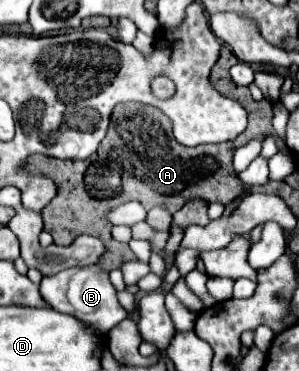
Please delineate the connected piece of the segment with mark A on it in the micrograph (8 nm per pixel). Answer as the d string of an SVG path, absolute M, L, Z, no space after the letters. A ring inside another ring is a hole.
M222 46L222 56L220 56L220 62L216 62L216 66L212 68L210 72L210 84L224 96L240 102L244 106L244 110L248 112L248 128L242 132L242 136L238 136L236 140L230 140L230 142L222 142L222 144L202 144L202 146L196 146L196 148L186 148L186 146L180 146L176 142L176 138L172 138L172 122L156 108L152 106L144 106L144 104L138 104L138 102L128 102L128 104L118 104L112 112L112 118L110 118L110 126L108 126L108 134L104 138L104 142L98 146L98 152L92 154L92 158L86 158L86 160L56 160L56 158L50 158L50 156L40 156L40 154L32 154L26 158L26 170L30 174L38 174L38 176L48 176L50 180L54 180L56 188L58 188L58 194L56 198L52 198L52 202L42 210L42 218L44 218L44 230L50 232L54 236L54 244L58 246L70 246L80 234L90 234L90 236L96 236L102 240L106 252L104 256L100 256L100 260L96 262L102 270L110 272L114 268L118 268L120 264L112 262L110 260L120 260L120 256L110 256L108 250L118 250L116 254L120 254L122 246L120 244L112 244L112 224L108 222L106 214L114 208L114 206L120 206L124 202L130 202L130 200L138 200L144 208L154 208L154 206L166 206L166 210L170 214L178 212L188 200L192 198L202 198L206 202L222 202L224 206L230 204L232 200L236 200L238 196L244 194L244 184L242 180L238 178L238 174L234 172L232 168L232 154L234 154L234 148L236 146L244 146L248 140L252 138L264 138L266 134L272 132L272 104L266 102L266 100L260 100L260 102L254 102L254 98L250 96L250 90L248 88L242 88L242 86L236 86L228 74L228 70L238 62L238 58L232 54L232 50L228 46ZM112 178L120 180L120 188L122 190L120 194L116 196L110 196L112 190L116 190L116 184L110 184Z

